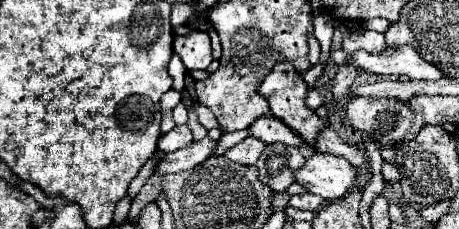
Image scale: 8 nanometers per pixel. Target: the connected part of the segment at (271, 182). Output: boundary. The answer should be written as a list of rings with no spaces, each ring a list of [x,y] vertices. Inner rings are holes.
[[[286,144],[266,146],[256,162],[258,176],[274,192],[284,192],[294,182],[292,172],[300,168],[304,160],[306,156],[300,148],[292,148]]]

